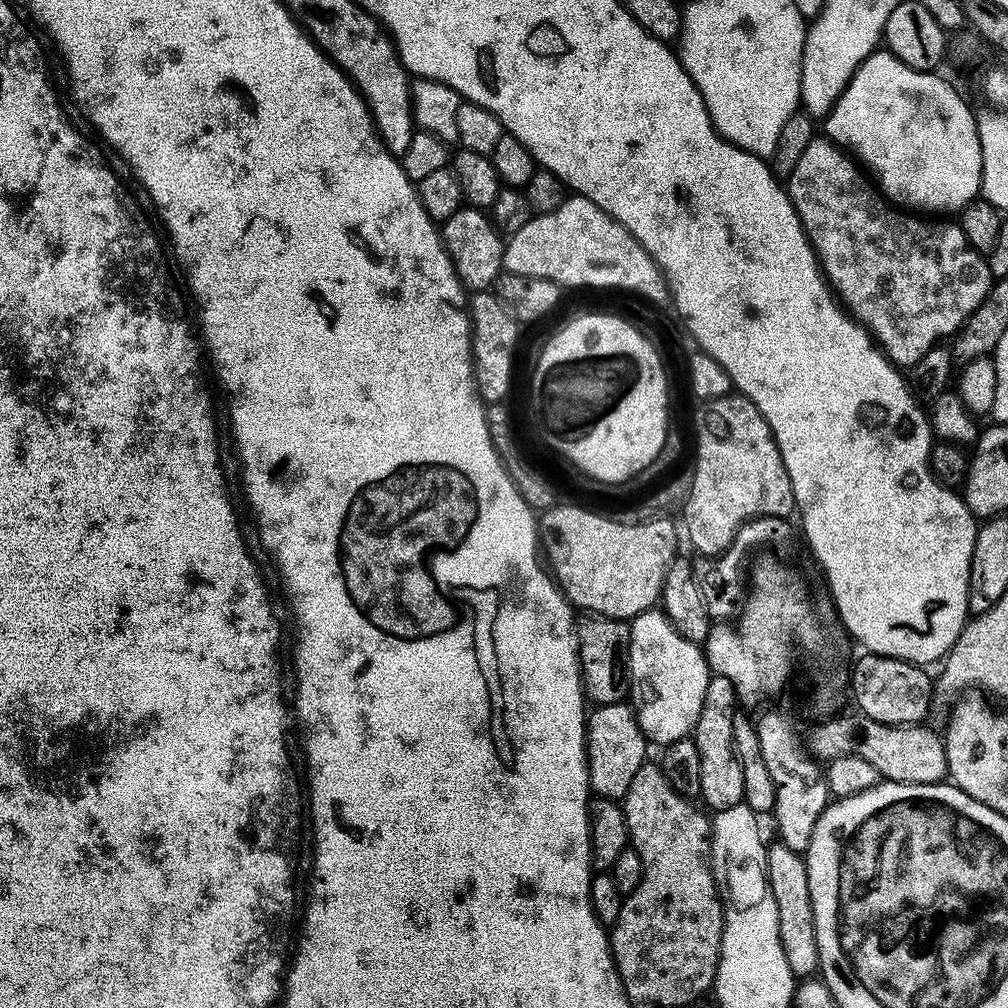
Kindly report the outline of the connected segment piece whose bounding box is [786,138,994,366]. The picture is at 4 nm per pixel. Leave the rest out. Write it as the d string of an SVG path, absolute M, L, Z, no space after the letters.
M814 138L810 142L810 146L806 146L805 152L802 153L802 158L798 158L798 166L794 166L794 170L787 177L786 191L788 197L792 200L792 205L796 208L796 213L800 216L800 221L804 226L805 232L808 233L812 247L816 250L816 256L820 259L820 266L824 269L824 275L833 293L843 301L847 311L855 319L867 325L876 342L883 348L885 355L893 364L897 366L905 366L904 364L913 366L931 348L935 347L938 342L943 341L943 336L948 336L947 338L955 337L956 333L960 331L960 327L966 322L966 318L970 318L970 314L974 310L978 310L978 306L982 306L986 294L992 288L994 277L988 268L985 253L979 252L968 241L959 223L952 221L951 224L948 221L951 219L948 218L925 218L923 215L913 214L911 211L893 204L871 179L868 181L860 173L859 167L861 168L861 165L845 149L841 148L840 145L835 144L827 138Z

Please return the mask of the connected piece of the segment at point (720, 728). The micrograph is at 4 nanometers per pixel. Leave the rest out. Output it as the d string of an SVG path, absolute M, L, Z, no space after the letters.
M713 675L706 686L706 698L702 702L702 714L698 718L694 733L700 755L700 791L698 796L713 813L730 810L730 806L738 806L744 803L742 766L740 765L740 757L736 755L730 719L737 715L737 712L738 697L734 682L730 682L730 678L725 676Z

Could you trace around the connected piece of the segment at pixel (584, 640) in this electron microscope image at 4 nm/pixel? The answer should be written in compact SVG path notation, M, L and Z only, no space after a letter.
M584 614L581 617L576 620L576 642L580 653L580 674L585 697L593 705L627 701L630 696L628 659L631 623L595 614Z

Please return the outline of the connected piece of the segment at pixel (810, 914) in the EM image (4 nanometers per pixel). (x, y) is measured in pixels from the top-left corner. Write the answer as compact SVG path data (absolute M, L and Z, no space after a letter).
M781 842L769 843L764 861L766 888L776 899L774 911L778 922L778 934L782 942L782 950L786 954L786 962L793 976L797 978L815 977L820 967L818 954L818 938L814 926L814 906L810 898L810 878L808 877L808 861L801 853L795 852Z

